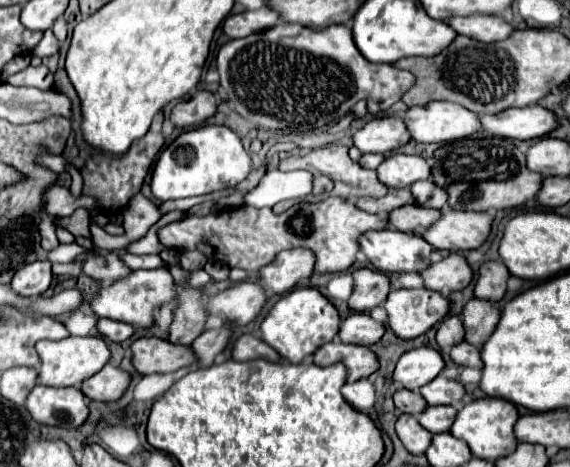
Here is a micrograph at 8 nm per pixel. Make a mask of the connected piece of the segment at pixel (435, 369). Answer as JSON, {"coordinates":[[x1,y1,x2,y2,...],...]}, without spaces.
{"coordinates":[[416,347,406,351,394,369,394,385,396,389,410,389,410,391,418,391,422,385,426,385,428,381,432,381,444,367,444,359,442,355,432,349,432,347]]}

